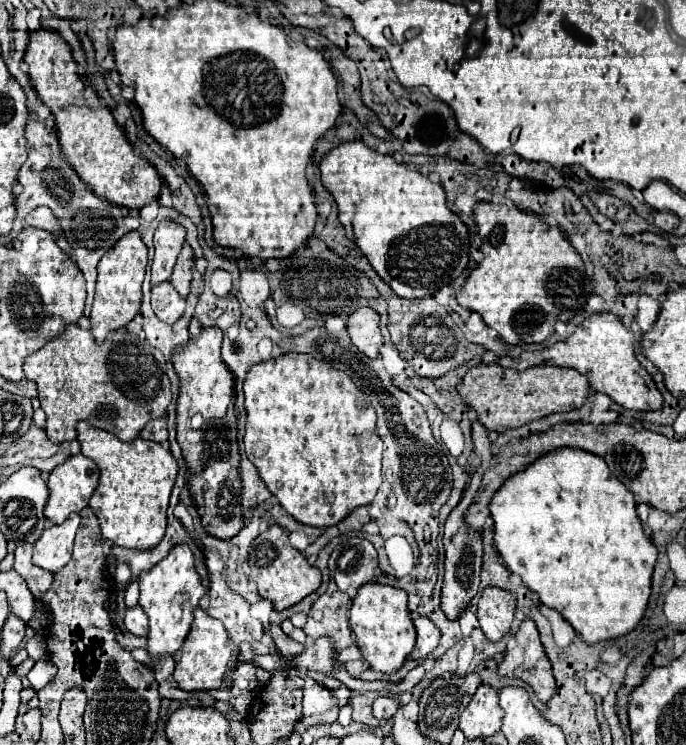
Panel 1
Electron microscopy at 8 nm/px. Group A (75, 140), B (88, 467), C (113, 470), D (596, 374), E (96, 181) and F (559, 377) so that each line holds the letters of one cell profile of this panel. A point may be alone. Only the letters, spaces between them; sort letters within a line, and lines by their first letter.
A E
B
C
D
F

